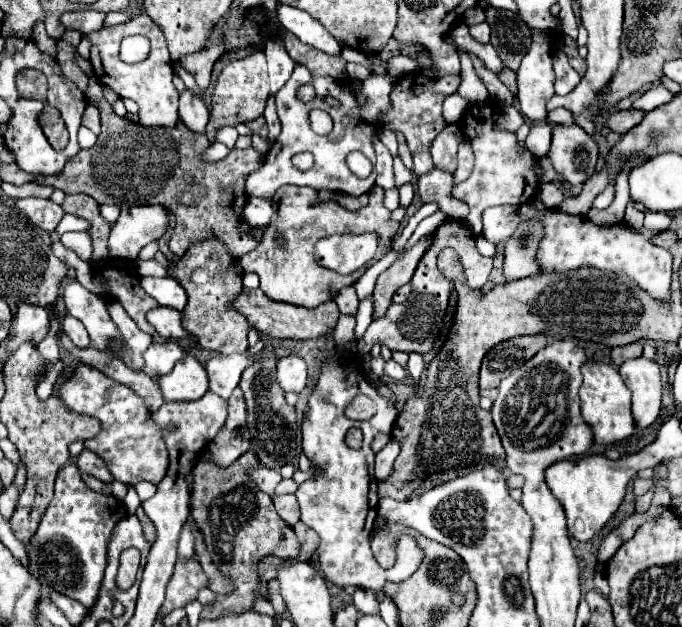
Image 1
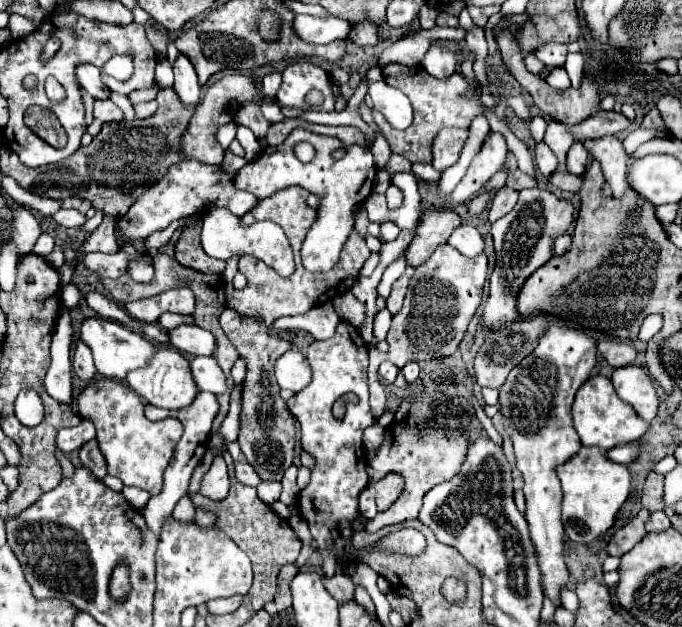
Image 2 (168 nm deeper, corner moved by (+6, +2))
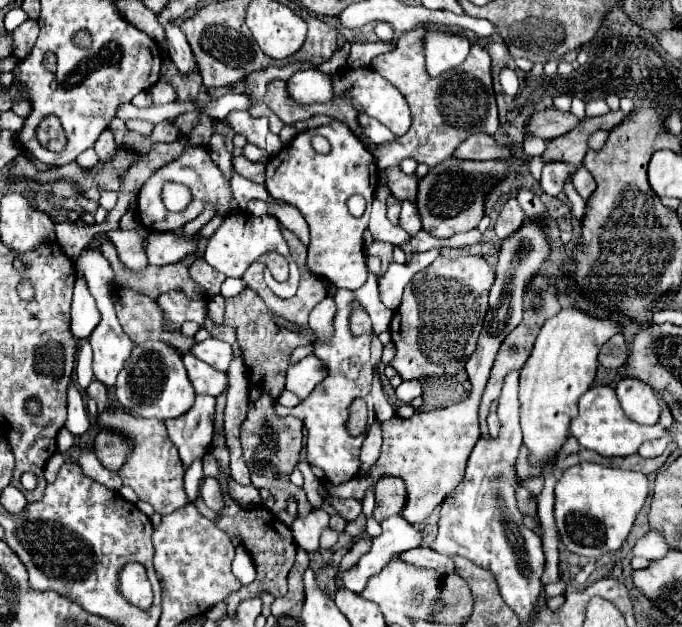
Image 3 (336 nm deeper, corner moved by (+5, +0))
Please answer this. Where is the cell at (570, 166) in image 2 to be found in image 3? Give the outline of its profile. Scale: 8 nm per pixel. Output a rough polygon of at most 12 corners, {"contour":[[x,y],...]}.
{"contour":[[583,164],[573,174],[581,198],[589,198],[595,180]]}

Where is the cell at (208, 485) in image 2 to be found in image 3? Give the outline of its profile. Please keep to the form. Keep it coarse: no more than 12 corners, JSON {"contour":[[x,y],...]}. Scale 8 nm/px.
{"contour":[[217,478],[203,480],[201,496],[211,510],[223,508]]}

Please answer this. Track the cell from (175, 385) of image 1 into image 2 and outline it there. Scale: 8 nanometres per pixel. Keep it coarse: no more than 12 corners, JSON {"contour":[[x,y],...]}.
{"contour":[[160,348],[126,384],[146,404],[184,408],[198,388],[188,360]]}

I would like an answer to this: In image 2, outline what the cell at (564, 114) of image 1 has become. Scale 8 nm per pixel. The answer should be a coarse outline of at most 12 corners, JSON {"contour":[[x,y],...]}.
{"contour":[[550,122],[544,142],[566,170],[574,138],[560,122]]}

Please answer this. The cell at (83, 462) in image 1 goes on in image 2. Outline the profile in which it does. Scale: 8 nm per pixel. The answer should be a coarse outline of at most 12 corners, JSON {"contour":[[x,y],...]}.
{"contour":[[96,438],[80,450],[80,462],[102,480],[106,476],[106,458]]}

